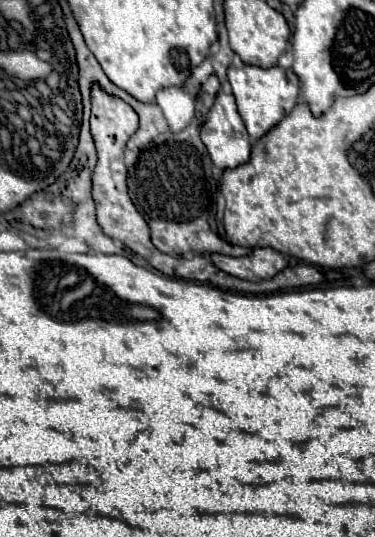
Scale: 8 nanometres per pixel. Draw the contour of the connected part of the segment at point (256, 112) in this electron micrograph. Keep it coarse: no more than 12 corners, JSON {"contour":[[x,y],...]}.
{"contour":[[230,67],[252,141],[294,109],[292,69]]}

